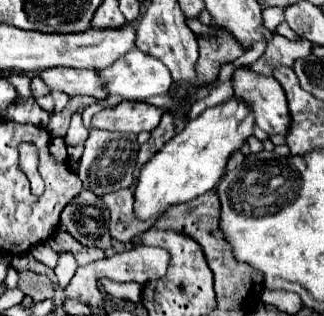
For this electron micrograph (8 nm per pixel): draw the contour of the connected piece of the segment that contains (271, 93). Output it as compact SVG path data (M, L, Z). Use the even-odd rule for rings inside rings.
M247 65L235 69L233 77L235 97L245 101L251 109L255 123L271 137L275 133L287 133L289 125L289 109L285 101L285 93L279 81L271 75L261 75Z

